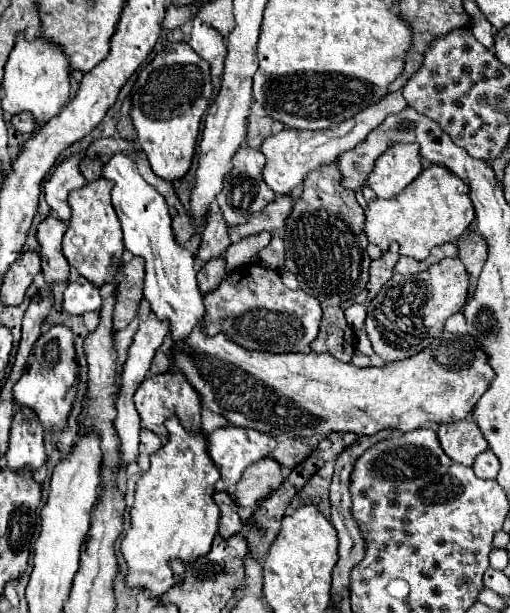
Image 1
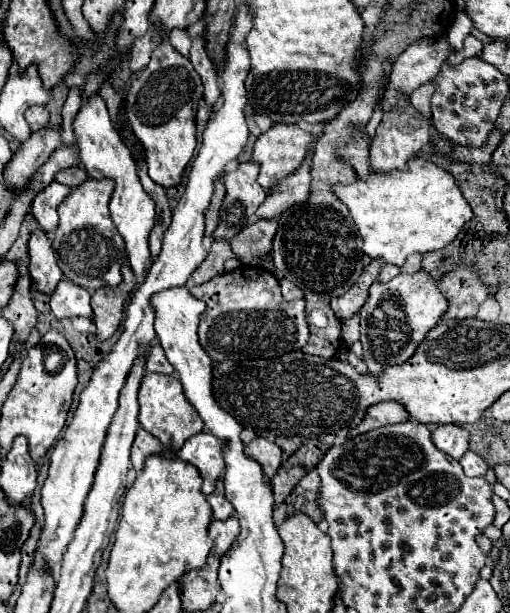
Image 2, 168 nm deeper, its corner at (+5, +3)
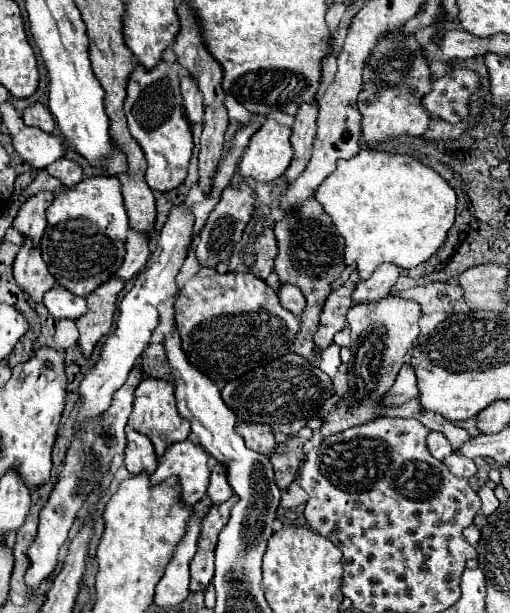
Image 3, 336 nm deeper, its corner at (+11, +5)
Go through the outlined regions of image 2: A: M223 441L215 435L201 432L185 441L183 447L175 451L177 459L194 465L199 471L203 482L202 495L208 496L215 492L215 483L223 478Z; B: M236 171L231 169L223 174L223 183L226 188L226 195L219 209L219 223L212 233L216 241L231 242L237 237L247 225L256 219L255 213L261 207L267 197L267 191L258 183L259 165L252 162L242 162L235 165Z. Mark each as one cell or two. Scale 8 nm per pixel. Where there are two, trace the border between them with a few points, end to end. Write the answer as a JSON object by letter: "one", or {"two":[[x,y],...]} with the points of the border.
{"A":"one","B":"one"}

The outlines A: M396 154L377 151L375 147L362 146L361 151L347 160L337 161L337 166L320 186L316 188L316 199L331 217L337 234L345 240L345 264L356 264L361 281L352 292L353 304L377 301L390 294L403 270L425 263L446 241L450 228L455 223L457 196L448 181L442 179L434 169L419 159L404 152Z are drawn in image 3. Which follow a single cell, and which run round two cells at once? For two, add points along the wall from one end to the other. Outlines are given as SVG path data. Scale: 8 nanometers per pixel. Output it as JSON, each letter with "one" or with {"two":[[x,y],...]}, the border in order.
{"A":{"two":[[403,269],[397,264],[384,262],[369,277],[361,280]]}}

